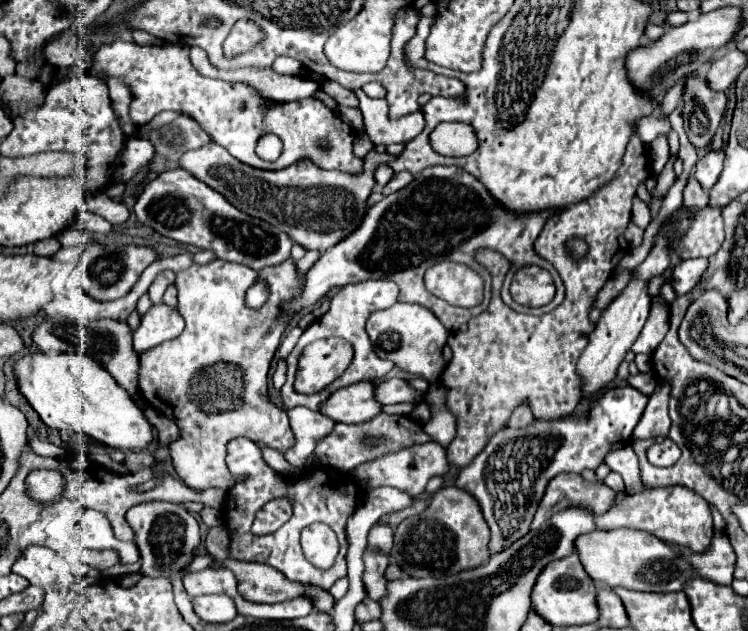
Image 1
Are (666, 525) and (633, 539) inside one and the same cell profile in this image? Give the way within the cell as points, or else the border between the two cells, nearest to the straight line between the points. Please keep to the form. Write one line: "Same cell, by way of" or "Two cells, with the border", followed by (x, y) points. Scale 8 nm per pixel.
Two cells, with the border (597, 529), (615, 530), (626, 527), (643, 530), (655, 536), (658, 540), (664, 541), (666, 544), (681, 547), (681, 549), (688, 549), (694, 554)

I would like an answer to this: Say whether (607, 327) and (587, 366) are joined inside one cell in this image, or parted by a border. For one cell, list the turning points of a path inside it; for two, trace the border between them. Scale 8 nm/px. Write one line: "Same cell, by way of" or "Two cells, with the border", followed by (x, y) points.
Same cell, by way of (602, 337)

